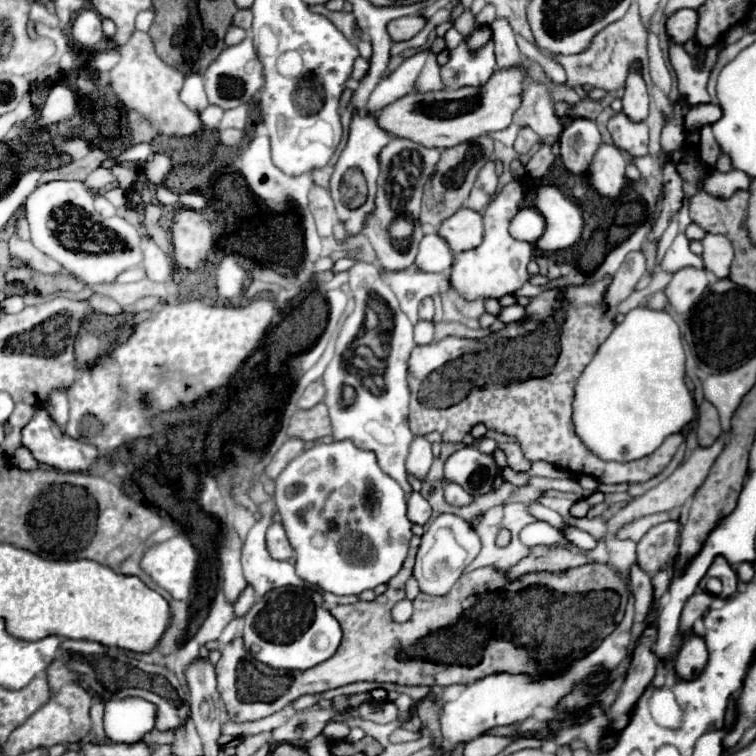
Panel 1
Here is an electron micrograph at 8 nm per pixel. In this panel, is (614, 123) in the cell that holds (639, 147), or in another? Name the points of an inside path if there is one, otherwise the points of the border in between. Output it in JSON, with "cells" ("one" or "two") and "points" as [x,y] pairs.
{"cells":"one","points":[[616,121]]}

